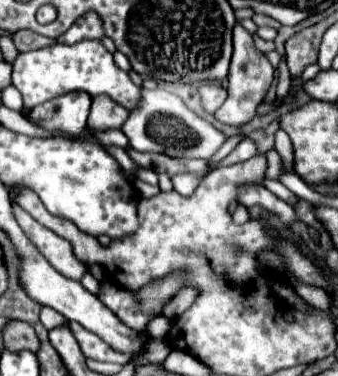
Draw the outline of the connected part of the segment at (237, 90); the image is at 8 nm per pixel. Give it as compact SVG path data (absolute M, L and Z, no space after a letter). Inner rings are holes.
M234 25L234 55L230 61L230 75L228 75L228 99L224 101L224 105L216 111L216 119L220 123L232 125L232 127L242 127L246 123L250 123L256 115L256 107L258 103L266 97L268 87L274 81L274 67L270 65L270 61L256 51L252 35L242 27L242 25Z

